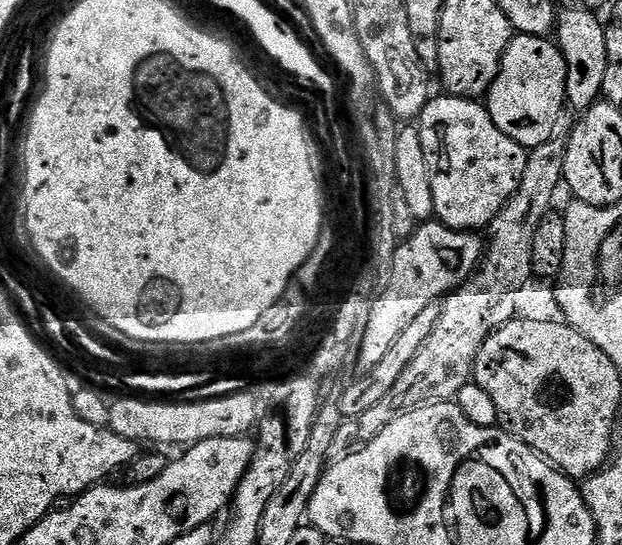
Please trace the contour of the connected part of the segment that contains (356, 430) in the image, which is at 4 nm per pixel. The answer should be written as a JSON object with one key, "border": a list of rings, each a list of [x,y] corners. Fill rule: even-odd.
{"border":[[[551,139],[540,147],[529,150],[524,167],[524,179],[520,179],[520,187],[504,203],[504,207],[492,219],[488,226],[490,241],[485,242],[484,256],[481,265],[474,270],[462,285],[449,294],[441,302],[442,310],[428,343],[420,347],[416,359],[408,363],[404,375],[396,382],[396,387],[375,403],[364,415],[343,420],[340,431],[332,439],[331,458],[346,457],[367,445],[384,427],[388,427],[400,415],[421,405],[435,405],[441,401],[454,401],[460,387],[471,384],[474,376],[476,355],[480,355],[480,347],[501,325],[515,320],[516,291],[525,285],[534,271],[532,255],[532,239],[540,219],[551,212],[552,195],[563,184],[562,168],[566,158],[566,141]]]}

